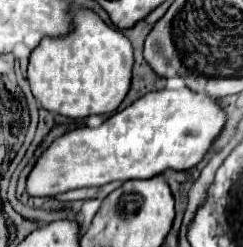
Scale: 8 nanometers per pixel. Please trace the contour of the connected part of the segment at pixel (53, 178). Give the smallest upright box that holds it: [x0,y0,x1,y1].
[26,89,226,197]

